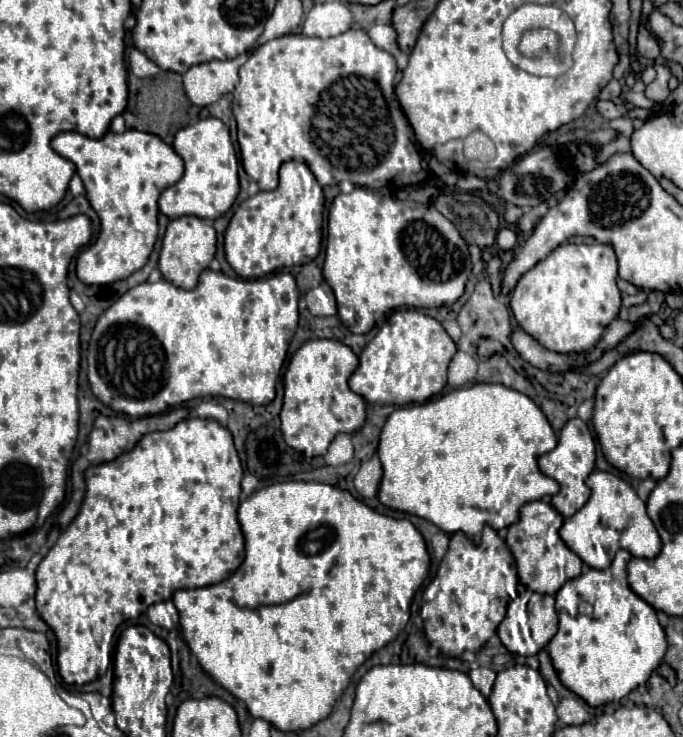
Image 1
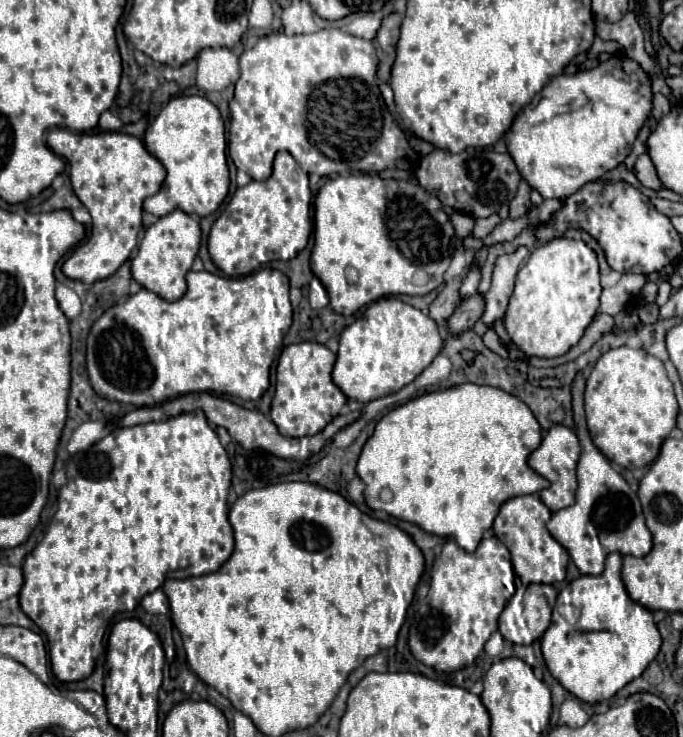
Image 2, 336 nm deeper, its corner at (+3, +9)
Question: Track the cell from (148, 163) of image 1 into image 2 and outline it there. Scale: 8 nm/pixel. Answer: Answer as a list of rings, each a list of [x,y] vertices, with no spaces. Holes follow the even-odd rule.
[[[54,128],[48,132],[46,142],[58,156],[68,160],[74,194],[92,216],[92,236],[62,264],[62,272],[68,278],[86,284],[104,280],[112,276],[138,246],[138,232],[142,228],[142,202],[160,190],[166,170],[160,160],[148,154],[138,138],[122,132],[86,134]]]

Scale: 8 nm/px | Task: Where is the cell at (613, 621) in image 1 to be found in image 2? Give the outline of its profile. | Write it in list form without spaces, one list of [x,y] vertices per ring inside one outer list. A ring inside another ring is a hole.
[[[618,552],[608,554],[606,568],[600,576],[580,576],[574,582],[570,582],[556,600],[556,606],[552,611],[552,624],[542,636],[542,654],[546,660],[546,666],[550,674],[578,700],[586,704],[596,704],[602,700],[612,698],[620,688],[624,688],[628,682],[638,678],[646,666],[656,658],[662,638],[654,624],[652,612],[644,606],[636,604],[620,578],[622,568],[622,556]]]

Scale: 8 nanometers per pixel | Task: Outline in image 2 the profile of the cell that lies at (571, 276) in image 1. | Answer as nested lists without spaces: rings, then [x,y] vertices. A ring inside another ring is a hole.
[[[554,238],[538,244],[516,276],[516,288],[504,314],[512,344],[526,356],[558,358],[578,344],[600,304],[598,258],[582,240]]]

